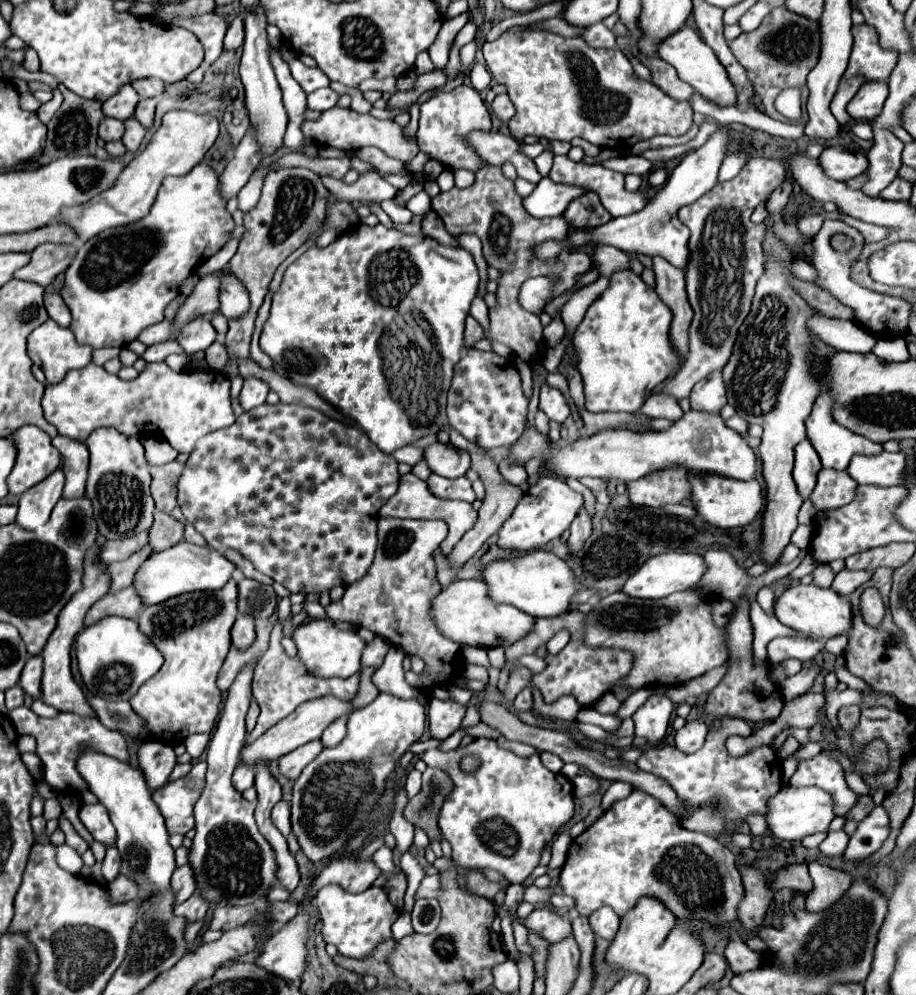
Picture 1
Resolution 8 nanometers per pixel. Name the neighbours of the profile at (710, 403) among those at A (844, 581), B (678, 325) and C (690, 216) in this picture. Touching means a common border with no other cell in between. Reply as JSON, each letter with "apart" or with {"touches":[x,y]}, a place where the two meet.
{"A":"apart","B":"apart","C":{"touches":[702,379]}}

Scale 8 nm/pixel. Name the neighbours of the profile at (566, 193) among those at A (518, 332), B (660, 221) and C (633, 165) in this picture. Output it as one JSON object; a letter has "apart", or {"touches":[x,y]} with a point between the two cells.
{"A":{"touches":[534,216]},"B":"apart","C":"apart"}

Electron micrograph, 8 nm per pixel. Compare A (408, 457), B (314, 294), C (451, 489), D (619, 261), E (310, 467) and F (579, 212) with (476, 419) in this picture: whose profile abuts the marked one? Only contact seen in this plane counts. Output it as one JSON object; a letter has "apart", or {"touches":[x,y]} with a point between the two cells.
{"A":"apart","B":{"touches":[450,386]},"C":"apart","D":"apart","E":"apart","F":"apart"}

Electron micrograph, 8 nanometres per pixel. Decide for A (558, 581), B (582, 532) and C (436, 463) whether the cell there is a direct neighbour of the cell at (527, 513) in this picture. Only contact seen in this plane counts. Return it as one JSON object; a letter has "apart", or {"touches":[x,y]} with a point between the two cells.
{"A":{"touches":[528,550]},"B":{"touches":[575,517]},"C":"apart"}

